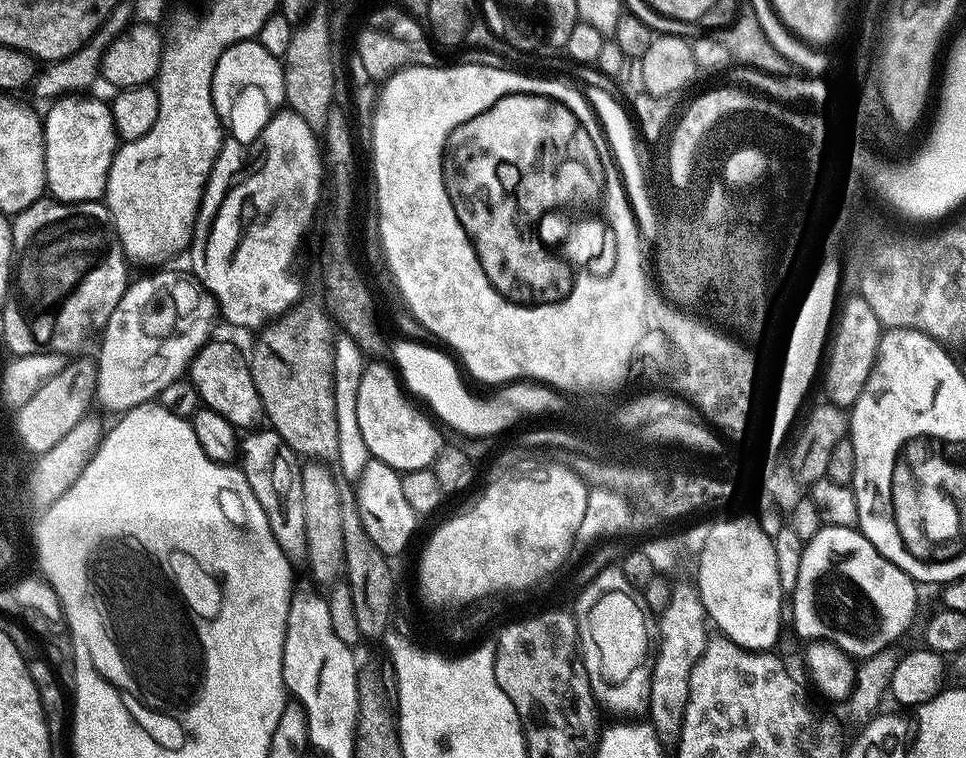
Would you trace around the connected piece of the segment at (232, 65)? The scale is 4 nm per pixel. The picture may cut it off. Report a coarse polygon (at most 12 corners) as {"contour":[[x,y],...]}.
{"contour":[[259,39],[232,44],[212,101],[235,143],[257,143],[285,103],[284,65]]}

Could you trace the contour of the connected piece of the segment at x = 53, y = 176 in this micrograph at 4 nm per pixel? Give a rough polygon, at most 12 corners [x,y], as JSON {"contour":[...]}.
{"contour":[[92,94],[43,117],[46,188],[99,201],[118,147],[111,107]]}

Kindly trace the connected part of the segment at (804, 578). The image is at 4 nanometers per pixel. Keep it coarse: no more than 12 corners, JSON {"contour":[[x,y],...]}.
{"contour":[[821,527],[790,592],[804,642],[863,658],[916,616],[918,584],[856,528]]}

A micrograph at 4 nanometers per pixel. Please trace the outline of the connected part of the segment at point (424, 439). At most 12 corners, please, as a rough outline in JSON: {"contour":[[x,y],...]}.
{"contour":[[391,363],[356,386],[369,457],[401,474],[428,468],[439,430]]}

